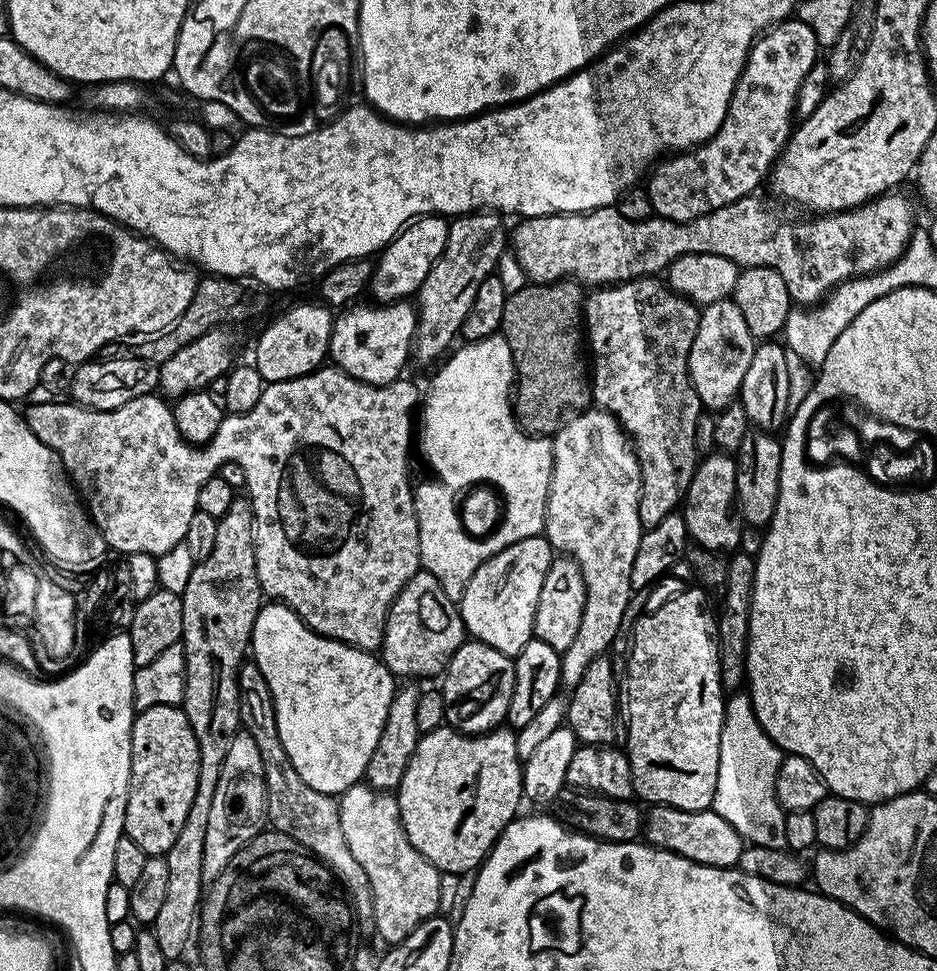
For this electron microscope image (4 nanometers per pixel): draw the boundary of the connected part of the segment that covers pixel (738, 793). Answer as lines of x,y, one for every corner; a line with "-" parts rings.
744,694
733,695
724,709
718,786
712,808
722,814
722,818
726,818
748,844
788,848
785,811
776,797
776,775
781,759
780,747
765,734
753,714
751,699

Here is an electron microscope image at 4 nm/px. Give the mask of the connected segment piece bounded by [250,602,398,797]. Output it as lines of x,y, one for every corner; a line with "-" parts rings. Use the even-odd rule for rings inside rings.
279,602
265,603
258,618
254,618
250,656
270,686
276,707
278,738
302,782
331,797
361,783
366,762
370,762
370,754
374,754
374,746
378,746
378,738
382,738
382,726
386,726
386,714
398,687
383,659
361,648
320,636
310,630
294,610

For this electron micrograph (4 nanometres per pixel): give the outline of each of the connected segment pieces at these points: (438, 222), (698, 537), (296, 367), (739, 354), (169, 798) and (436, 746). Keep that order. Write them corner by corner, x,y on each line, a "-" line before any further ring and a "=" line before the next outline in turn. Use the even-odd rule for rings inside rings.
422,216
412,221
403,232
398,233
388,243
388,247
379,253
372,269
370,296
373,301
390,304
404,302
415,297
420,291
426,274
430,274
430,266
442,254
448,237
449,221
443,216
=
719,450
705,455
696,465
696,473
682,501
682,515
689,537
699,547
731,554
740,547
742,521
736,507
736,461
=
323,303
296,304
276,316
264,328
264,333
256,340
254,363
264,381
277,384
283,380
293,380
308,376
329,359
328,347
332,333
333,309
=
731,298
707,304
701,309
698,332
688,351
687,366
688,376
705,409
717,412
737,399
755,345
756,338
750,334
742,310
=
150,706
145,712
136,712
132,721
132,765
128,783
128,801
124,819
124,835
128,836
147,856
164,856
174,846
174,838
186,826
186,814
190,814
190,802
198,790
198,742
183,707
=
447,726
423,733
394,793
410,846
440,873
465,874
479,868
502,830
521,811
521,769
511,727
493,728
480,736
466,736

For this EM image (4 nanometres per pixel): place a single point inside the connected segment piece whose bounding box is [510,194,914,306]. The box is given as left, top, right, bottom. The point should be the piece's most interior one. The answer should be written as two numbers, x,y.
601,248

